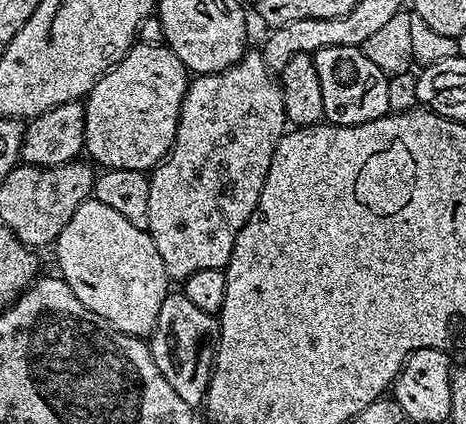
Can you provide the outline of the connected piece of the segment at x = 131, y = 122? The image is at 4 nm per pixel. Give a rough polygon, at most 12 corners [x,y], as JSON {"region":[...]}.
{"region":[[135,43],[84,98],[84,152],[149,171],[175,143],[189,70]]}

